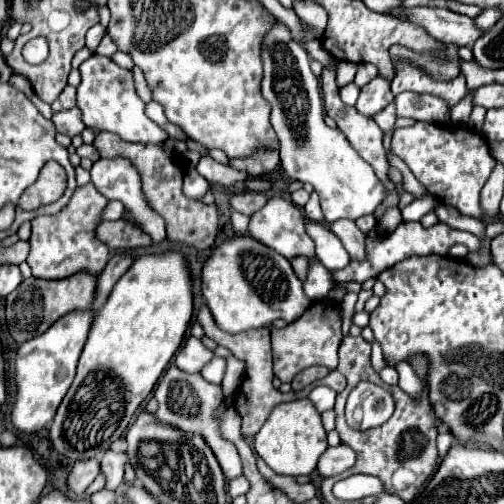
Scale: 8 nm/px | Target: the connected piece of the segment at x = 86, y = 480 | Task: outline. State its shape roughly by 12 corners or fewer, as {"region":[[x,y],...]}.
{"region":[[97,458],[75,462],[67,488],[81,496],[99,474]]}

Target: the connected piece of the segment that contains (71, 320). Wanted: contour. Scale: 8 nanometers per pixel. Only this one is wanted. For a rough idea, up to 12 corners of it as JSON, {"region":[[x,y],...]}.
{"region":[[91,310],[17,348],[11,424],[53,420],[75,378]]}

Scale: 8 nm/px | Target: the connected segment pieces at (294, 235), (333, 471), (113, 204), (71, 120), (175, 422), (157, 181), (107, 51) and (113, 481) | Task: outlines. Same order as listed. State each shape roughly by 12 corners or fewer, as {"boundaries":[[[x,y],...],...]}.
{"boundaries":[[[281,196],[249,218],[255,240],[285,258],[315,256],[303,210]],[[339,444],[327,448],[317,464],[323,478],[337,476],[355,464],[355,452]],[[109,200],[101,220],[117,220],[123,214],[123,204]],[[79,108],[57,112],[57,132],[75,136],[85,130]],[[171,364],[155,388],[157,420],[199,432],[225,476],[243,474],[215,410],[221,386]],[[99,132],[101,158],[141,172],[167,238],[197,250],[217,236],[217,208],[183,196],[183,164],[161,144]],[[106,34],[96,52],[112,57],[118,51],[116,44]],[[107,450],[101,458],[105,488],[123,482],[127,454]]]}

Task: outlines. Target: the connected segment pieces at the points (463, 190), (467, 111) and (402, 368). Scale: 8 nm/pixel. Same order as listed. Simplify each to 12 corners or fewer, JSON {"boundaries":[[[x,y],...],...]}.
{"boundaries":[[[415,122],[391,150],[441,202],[483,218],[497,160],[465,126]],[[472,91],[450,110],[451,122],[466,125],[473,109]],[[407,362],[397,364],[399,388],[411,398],[423,396],[423,382]]]}

